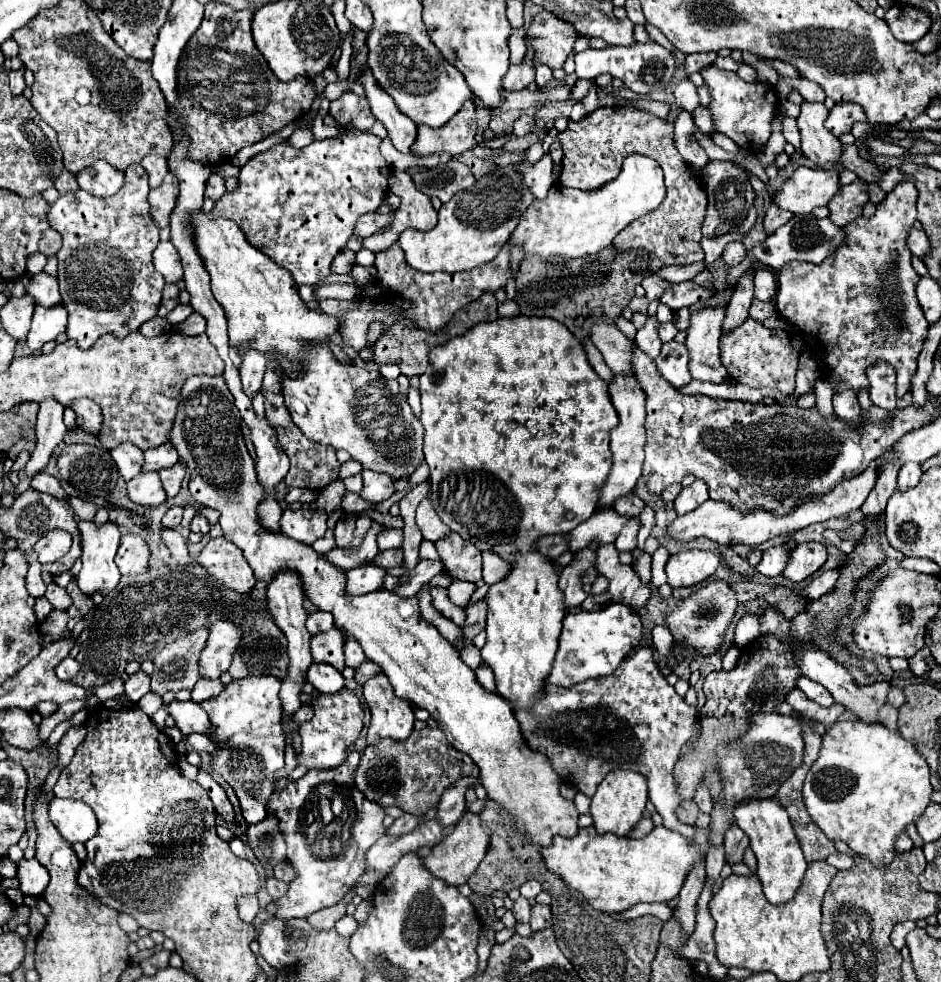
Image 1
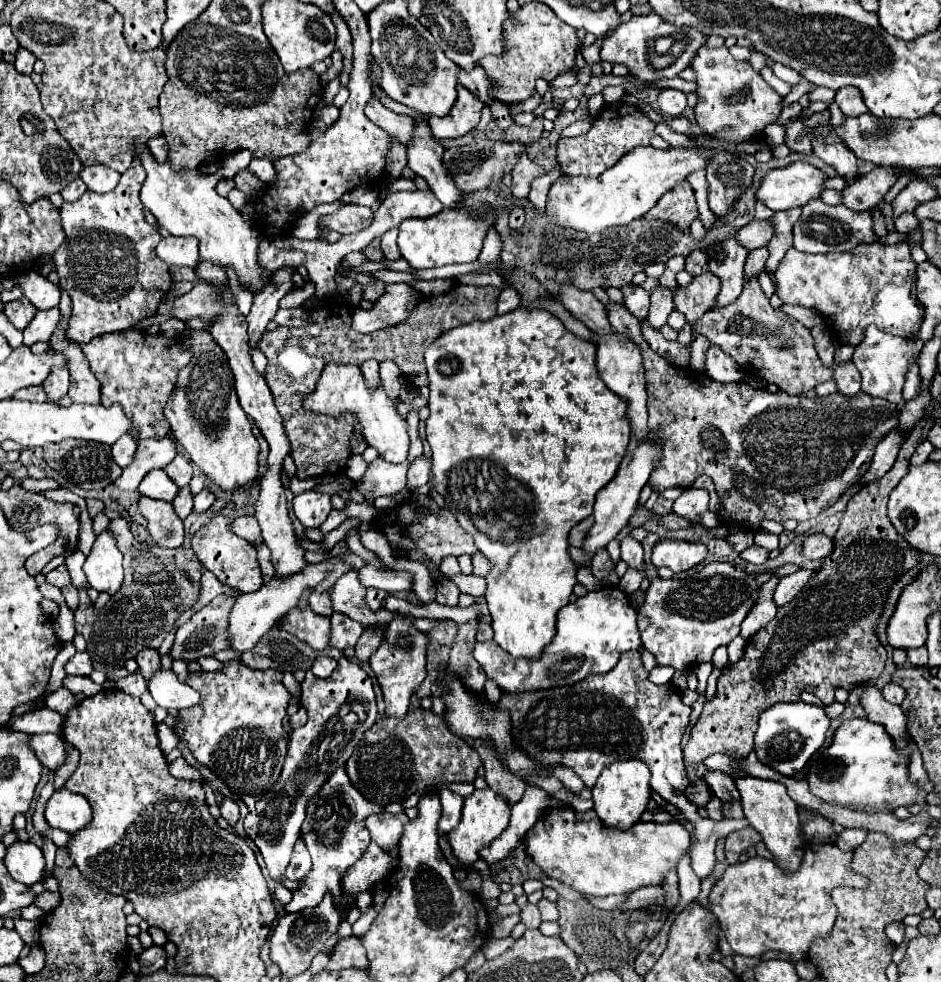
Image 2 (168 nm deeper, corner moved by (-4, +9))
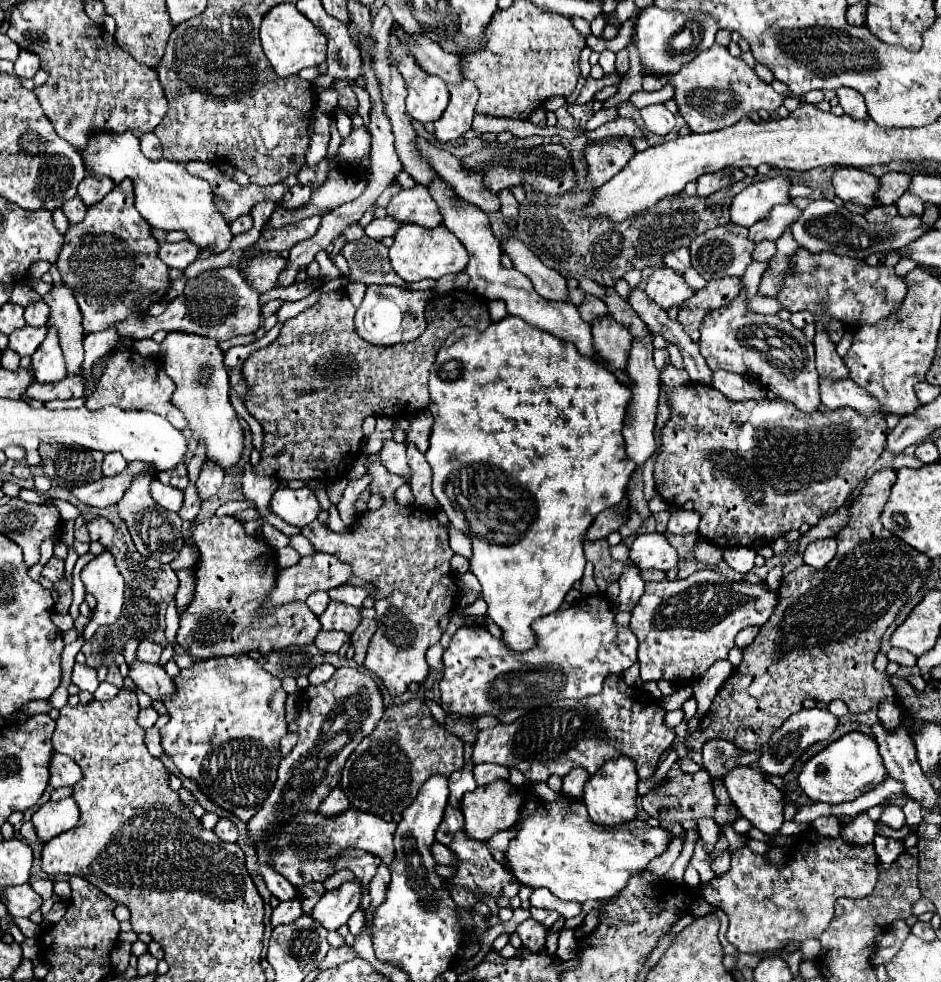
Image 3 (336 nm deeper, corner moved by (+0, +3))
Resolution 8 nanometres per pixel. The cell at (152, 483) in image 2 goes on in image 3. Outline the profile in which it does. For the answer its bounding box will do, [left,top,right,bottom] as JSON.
[150,479,184,513]

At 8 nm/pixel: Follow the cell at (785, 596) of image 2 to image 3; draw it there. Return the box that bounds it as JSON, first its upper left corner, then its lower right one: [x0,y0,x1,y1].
[630,569,778,687]

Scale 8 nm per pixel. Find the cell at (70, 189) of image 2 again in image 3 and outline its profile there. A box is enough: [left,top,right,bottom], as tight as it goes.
[60,197,86,223]

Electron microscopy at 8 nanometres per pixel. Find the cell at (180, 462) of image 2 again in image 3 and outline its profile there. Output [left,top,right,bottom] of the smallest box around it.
[156,463,188,489]

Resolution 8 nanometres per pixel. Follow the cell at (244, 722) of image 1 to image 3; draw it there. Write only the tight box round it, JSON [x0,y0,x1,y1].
[160,655,288,823]

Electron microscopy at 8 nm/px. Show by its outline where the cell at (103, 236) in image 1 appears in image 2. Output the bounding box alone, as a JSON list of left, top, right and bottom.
[52,157,172,343]

